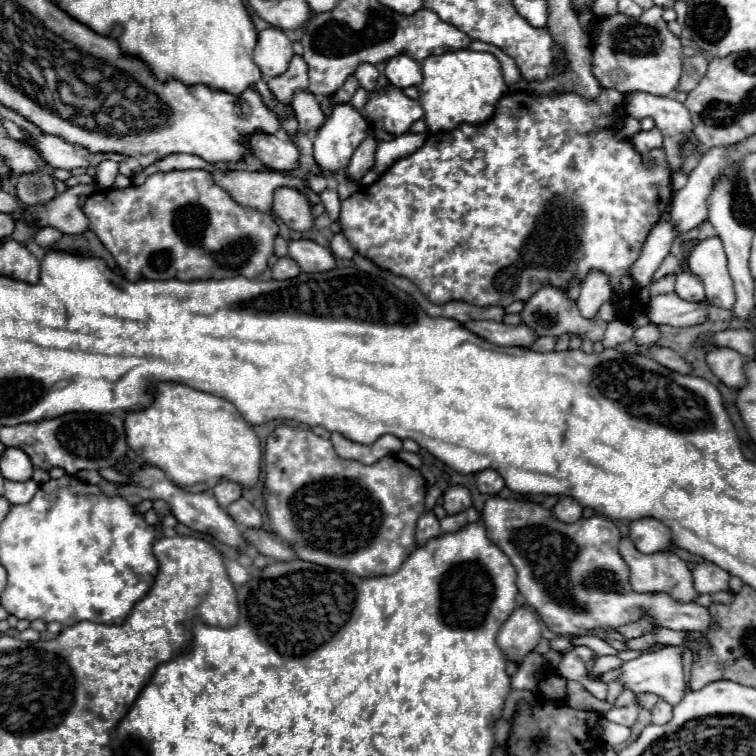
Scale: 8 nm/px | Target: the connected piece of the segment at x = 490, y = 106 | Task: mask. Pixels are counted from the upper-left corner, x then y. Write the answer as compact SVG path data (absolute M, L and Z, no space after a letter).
M458 50L430 56L422 62L422 74L424 82L420 84L418 102L424 108L424 120L430 132L454 130L460 124L484 124L494 116L498 100L508 94L502 66L490 52Z

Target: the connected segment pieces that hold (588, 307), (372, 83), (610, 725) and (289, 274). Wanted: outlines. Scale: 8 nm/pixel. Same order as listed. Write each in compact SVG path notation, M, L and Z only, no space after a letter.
M590 270L588 276L582 280L582 290L576 300L580 314L584 318L592 318L598 312L598 308L606 300L610 300L610 296L612 296L610 276L600 270Z
M360 64L360 66L356 68L354 76L358 78L360 86L366 88L366 90L374 90L374 88L378 86L378 84L376 84L376 80L378 80L378 70L376 70L376 66L372 66L372 64Z
M602 722L602 738L606 742L606 746L610 748L616 748L624 742L628 742L628 738L632 736L632 730L628 726L620 726L620 724L614 724L614 722Z
M288 256L278 258L278 262L276 262L274 268L272 268L272 278L274 278L274 280L288 280L288 278L296 278L298 274L300 274L298 264L296 264L292 258L288 258Z

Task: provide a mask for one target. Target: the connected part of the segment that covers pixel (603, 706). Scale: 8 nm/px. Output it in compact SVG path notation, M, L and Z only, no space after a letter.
M568 682L568 702L576 708L584 706L584 708L596 708L598 712L608 712L610 710L610 704L608 702L602 702L598 698L594 698L582 684L578 682Z

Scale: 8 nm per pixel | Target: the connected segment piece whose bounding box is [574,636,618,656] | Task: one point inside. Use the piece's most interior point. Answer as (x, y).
(600, 647)

